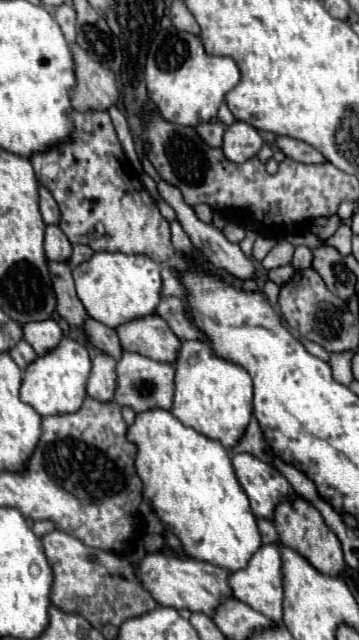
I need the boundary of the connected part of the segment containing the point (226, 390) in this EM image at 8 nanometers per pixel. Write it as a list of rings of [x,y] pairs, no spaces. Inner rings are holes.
[[[183,341],[175,363],[175,401],[171,411],[183,425],[221,441],[231,451],[249,425],[253,413],[251,397],[253,383],[243,367],[219,357],[207,341]]]

